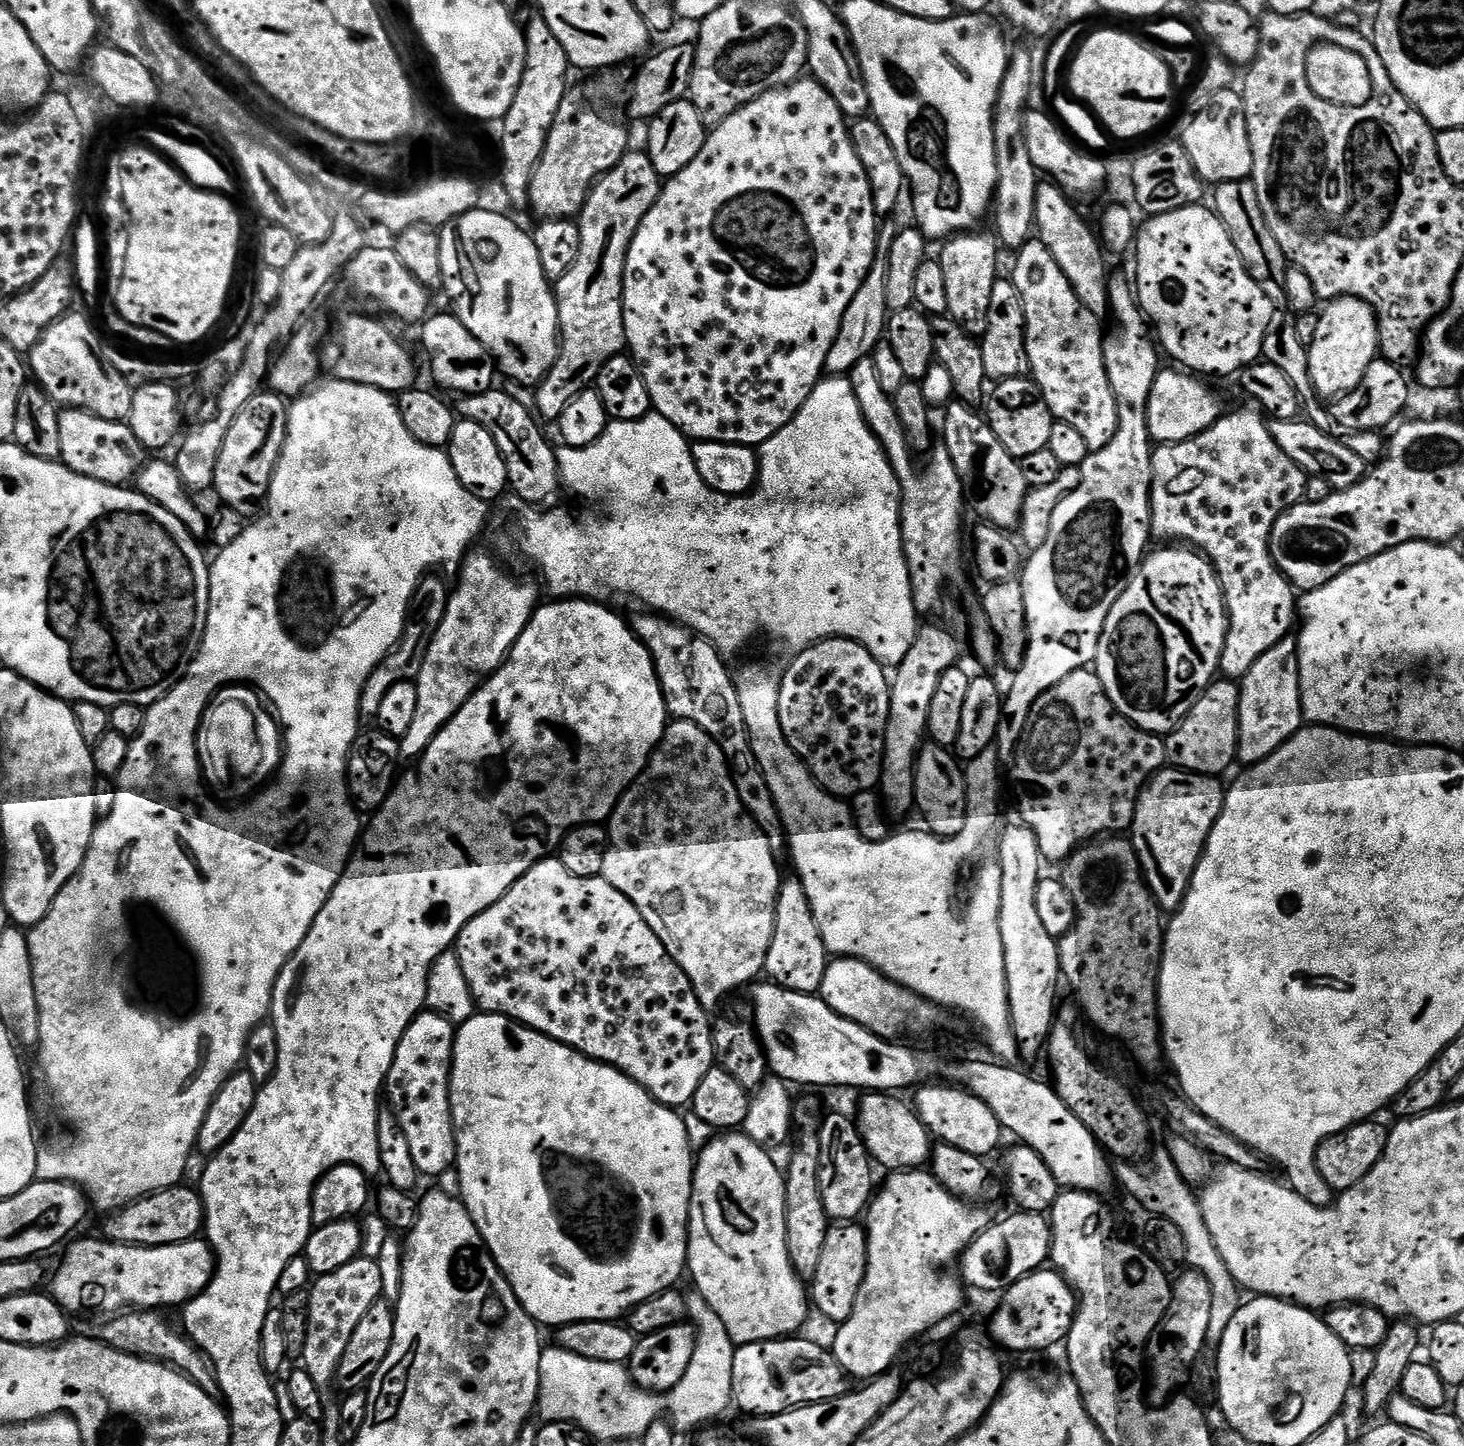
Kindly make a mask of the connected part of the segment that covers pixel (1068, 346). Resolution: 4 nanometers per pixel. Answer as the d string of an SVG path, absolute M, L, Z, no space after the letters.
M1038 238L1029 239L1015 253L1016 265L1010 272L1014 286L1018 286L1018 294L1022 294L1022 310L1026 314L1026 354L1031 379L1042 390L1042 398L1046 398L1046 406L1050 406L1056 420L1066 422L1066 426L1075 426L1086 442L1089 452L1097 452L1114 438L1114 430L1118 430L1118 406L1114 402L1114 390L1110 390L1110 378L1106 374L1104 361L1105 333L1100 333L1101 317L1090 314L1082 302L1078 302L1078 294L1074 294L1074 286L1062 274L1058 262L1054 262L1050 250Z

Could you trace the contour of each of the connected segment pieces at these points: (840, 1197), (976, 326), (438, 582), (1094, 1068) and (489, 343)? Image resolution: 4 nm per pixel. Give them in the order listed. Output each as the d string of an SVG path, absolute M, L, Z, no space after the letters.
M832 1112L823 1117L820 1122L820 1165L818 1166L818 1186L822 1190L822 1206L826 1206L826 1214L829 1221L832 1222L856 1222L861 1219L868 1211L868 1205L872 1202L874 1195L874 1184L872 1188L872 1168L874 1169L874 1161L863 1142L863 1136L860 1133L857 1121L851 1116L843 1116L840 1112Z
M969 230L953 234L943 241L944 249L938 253L942 275L946 278L946 306L948 315L973 334L983 334L986 318L990 314L990 294L998 278L996 248L998 240L991 231Z
M429 574L422 577L414 594L410 598L408 617L404 623L404 632L400 635L400 641L395 648L386 654L386 658L370 674L366 686L362 686L362 698L360 699L361 721L370 722L376 720L378 710L382 710L382 698L390 691L390 686L398 686L398 682L407 680L415 681L416 675L422 670L422 662L426 658L426 650L430 650L430 642L446 614L446 606L450 595L449 585L444 585L445 577L440 574Z
M1073 1008L1059 1009L1052 1032L1048 1035L1046 1057L1048 1056L1048 1064L1052 1067L1051 1083L1062 1102L1066 1102L1066 1106L1070 1106L1070 1110L1082 1118L1086 1130L1096 1136L1101 1148L1113 1157L1120 1156L1116 1158L1126 1162L1143 1161L1143 1156L1145 1159L1153 1147L1148 1116L1144 1113L1143 1106L1136 1101L1135 1094L1084 1049L1084 1044L1076 1033L1077 1009Z
M483 206L457 216L439 229L442 250L440 278L443 291L448 291L451 311L490 350L496 359L496 367L520 384L539 385L554 366L560 353L560 319L556 294L547 274L538 262L538 250L531 235L523 232L514 221L500 212L487 212Z

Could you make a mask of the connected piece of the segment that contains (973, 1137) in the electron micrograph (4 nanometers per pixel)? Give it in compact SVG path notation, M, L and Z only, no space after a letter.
M932 1082L921 1087L916 1094L915 1112L937 1141L981 1158L988 1158L999 1146L1002 1129L998 1118L994 1118L994 1110L990 1110L990 1106L986 1106L986 1102L982 1102L982 1098L978 1098L973 1092L947 1082Z

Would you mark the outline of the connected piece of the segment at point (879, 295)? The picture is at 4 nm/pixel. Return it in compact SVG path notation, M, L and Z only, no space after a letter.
M888 224L879 229L876 237L876 260L870 266L862 286L858 286L858 294L846 306L846 314L842 314L842 326L838 326L838 338L834 338L834 346L830 346L830 354L826 354L826 369L832 374L848 374L858 362L869 359L880 340L885 339L889 311L886 306L886 274L888 273L888 255L890 246L894 246L897 225Z

